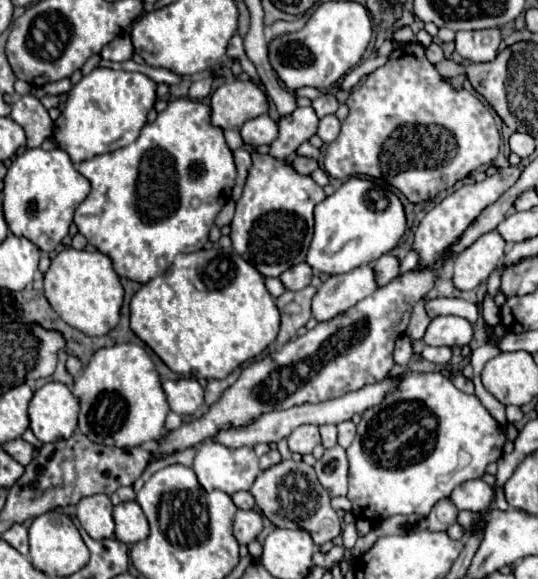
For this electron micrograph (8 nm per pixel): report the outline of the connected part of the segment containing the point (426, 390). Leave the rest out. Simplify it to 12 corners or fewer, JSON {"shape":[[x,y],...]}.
{"shape":[[407,374],[347,448],[355,518],[427,516],[501,458],[503,428]]}

